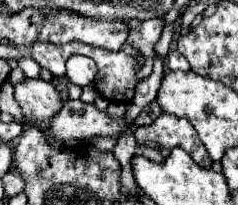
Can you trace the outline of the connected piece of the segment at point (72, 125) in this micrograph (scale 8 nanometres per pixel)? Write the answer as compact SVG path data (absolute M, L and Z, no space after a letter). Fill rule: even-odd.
M67 101L63 109L53 117L45 135L59 141L89 141L93 137L121 139L129 129L137 127L133 127L133 123L125 123L125 117L113 119L107 111L99 111L93 103Z

